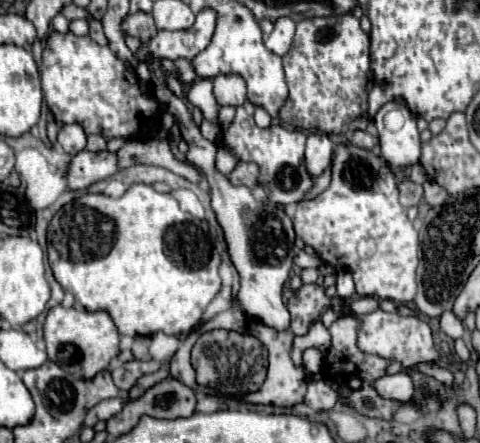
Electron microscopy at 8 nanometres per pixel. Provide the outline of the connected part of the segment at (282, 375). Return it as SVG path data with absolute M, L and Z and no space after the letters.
M257 321L251 322L249 333L257 337L269 353L266 376L268 380L265 380L263 385L256 392L244 396L243 400L252 404L275 405L285 408L302 402L302 400L304 400L304 394L306 394L308 376L306 376L304 366L294 366L294 364L292 364L290 352L292 352L294 334L292 334L290 330L278 332L278 330L274 330L274 328L270 328L270 326L266 326Z

